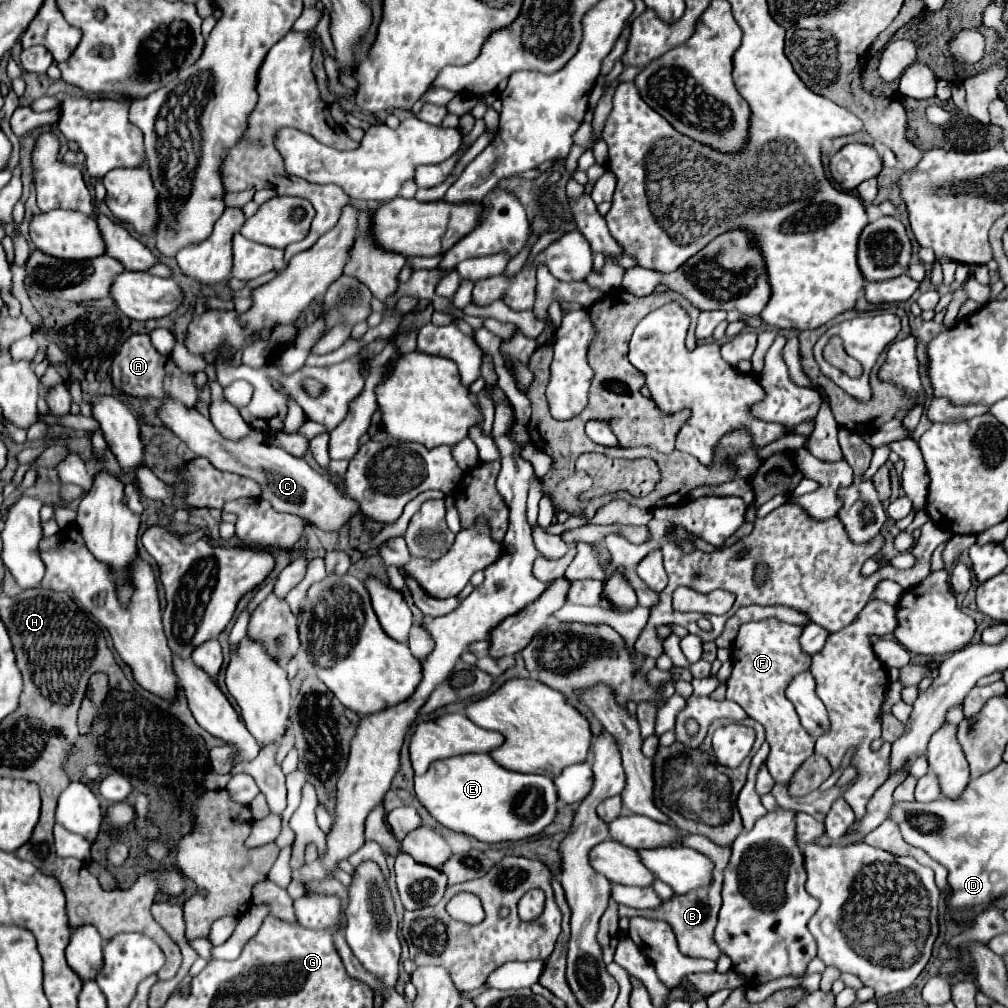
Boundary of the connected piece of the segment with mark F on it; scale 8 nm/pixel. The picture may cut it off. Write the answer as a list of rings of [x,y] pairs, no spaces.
[[[765,618],[757,622],[745,622],[731,648],[733,672],[727,680],[727,698],[737,702],[749,718],[759,722],[767,732],[767,742],[771,746],[767,756],[769,774],[777,782],[789,782],[797,766],[813,754],[813,740],[801,728],[793,702],[785,696],[785,690],[793,676],[807,672],[811,666],[811,656],[803,652],[799,636],[803,626],[783,622],[779,618]]]

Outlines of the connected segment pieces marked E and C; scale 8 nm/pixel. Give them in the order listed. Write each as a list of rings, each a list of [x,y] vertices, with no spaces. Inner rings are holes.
[[[463,754],[433,762],[423,776],[415,776],[415,794],[441,826],[489,844],[529,838],[551,824],[557,812],[553,780],[505,770],[489,754]]]
[[[173,400],[161,404],[159,418],[177,438],[181,438],[187,444],[191,452],[207,458],[217,470],[233,472],[233,474],[255,480],[261,486],[261,498],[267,500],[277,512],[301,516],[323,532],[339,532],[343,526],[349,524],[349,520],[355,514],[359,514],[357,502],[349,498],[343,490],[339,490],[335,482],[329,482],[329,478],[323,472],[321,474],[315,472],[305,460],[299,460],[277,446],[265,444],[261,430],[251,430],[239,442],[233,442],[233,440],[227,442],[227,438],[223,438],[215,430],[209,418],[201,416],[195,408],[187,408]],[[233,444],[241,444],[241,452],[229,450],[229,446]]]

